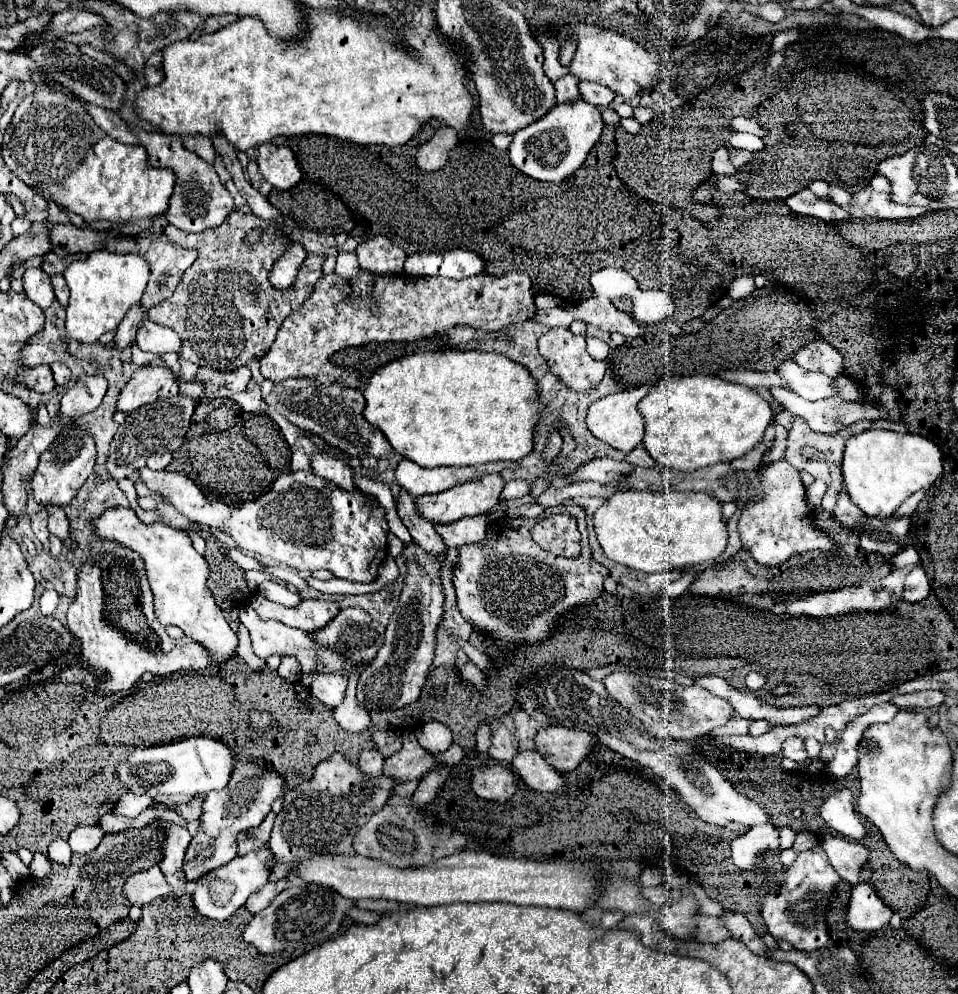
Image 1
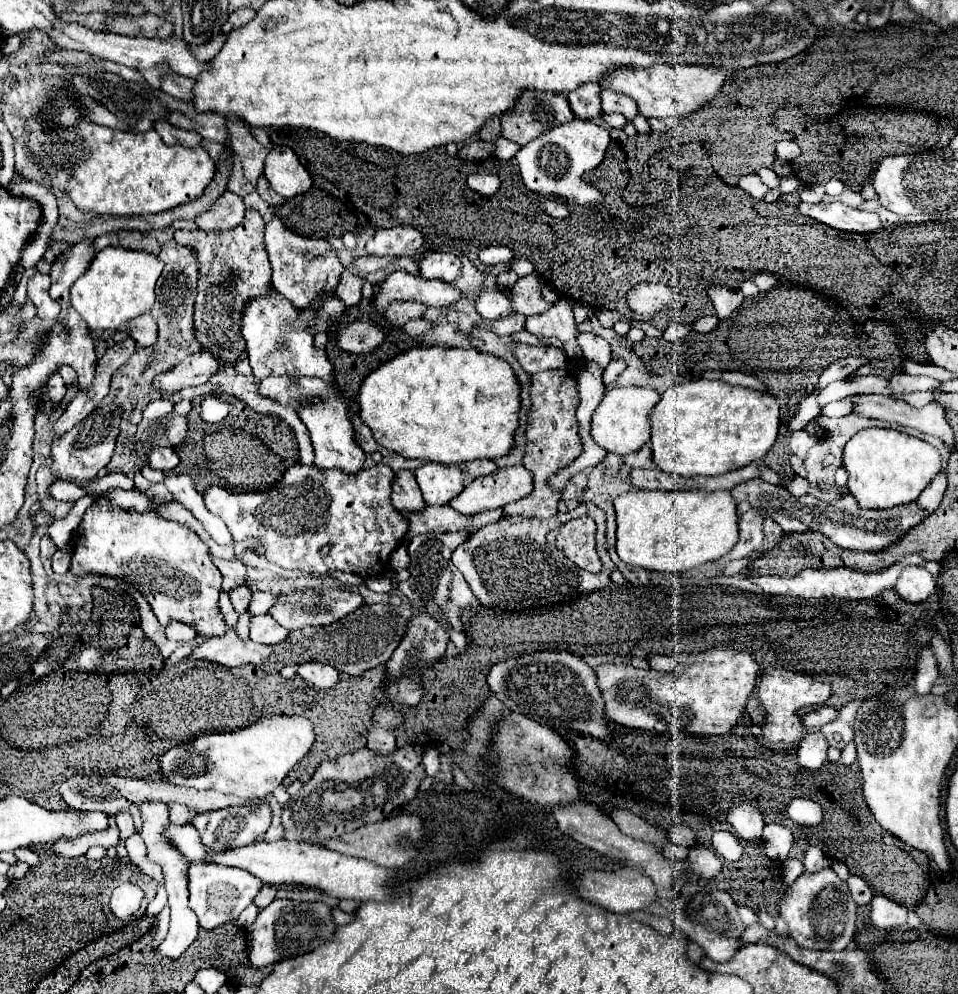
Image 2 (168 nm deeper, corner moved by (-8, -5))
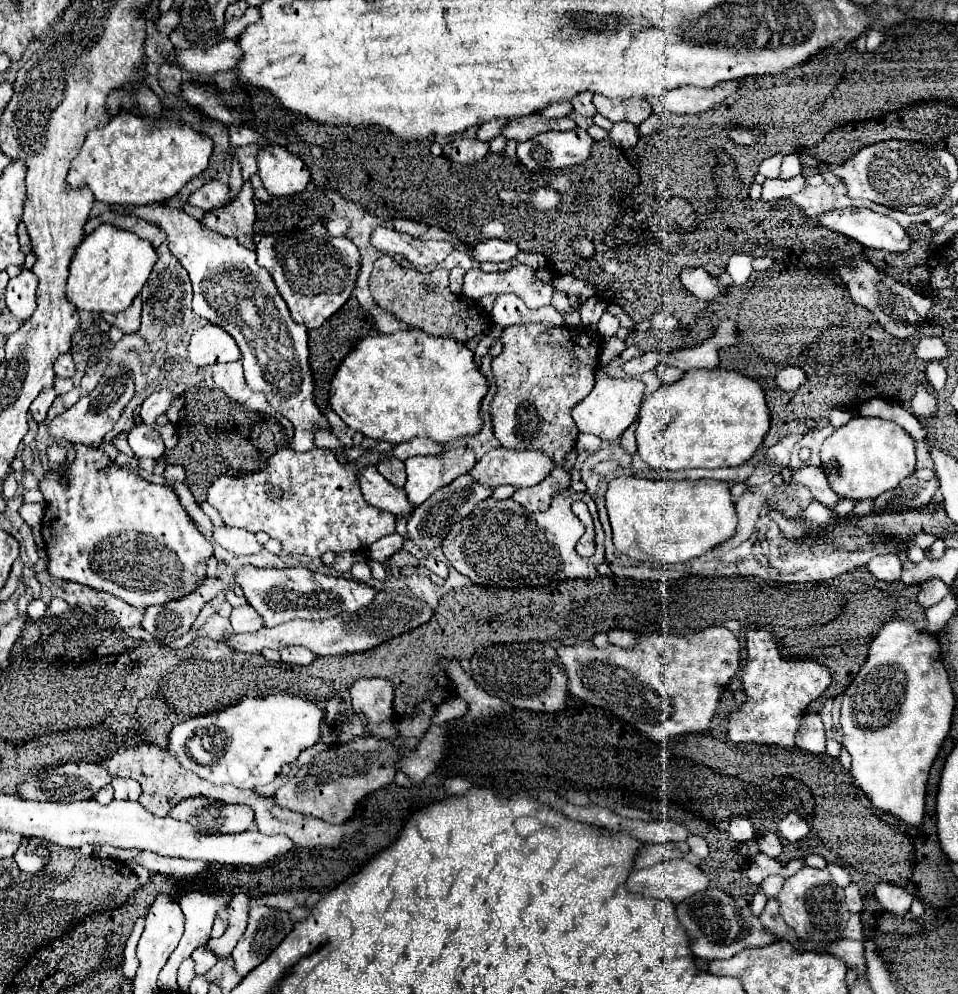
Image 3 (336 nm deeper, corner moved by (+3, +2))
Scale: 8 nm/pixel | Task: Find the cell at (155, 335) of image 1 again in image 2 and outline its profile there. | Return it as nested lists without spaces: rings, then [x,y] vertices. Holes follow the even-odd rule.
[[[151,315],[137,317],[135,321],[129,321],[129,335],[137,341],[141,347],[153,347],[157,343],[157,325]]]

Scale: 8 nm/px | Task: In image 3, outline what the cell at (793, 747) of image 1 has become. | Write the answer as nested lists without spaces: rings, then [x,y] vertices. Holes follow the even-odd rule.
[[[806,714],[800,720],[800,728],[796,732],[796,746],[800,750],[812,752],[812,754],[824,754],[826,752],[824,724],[822,724],[818,714]]]

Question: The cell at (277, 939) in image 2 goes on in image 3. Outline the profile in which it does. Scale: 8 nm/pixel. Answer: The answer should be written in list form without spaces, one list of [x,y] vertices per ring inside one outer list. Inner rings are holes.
[[[266,906],[252,908],[248,928],[232,950],[234,970],[244,978],[250,970],[268,958],[268,954],[292,930],[292,926],[294,922],[290,920],[288,912]]]

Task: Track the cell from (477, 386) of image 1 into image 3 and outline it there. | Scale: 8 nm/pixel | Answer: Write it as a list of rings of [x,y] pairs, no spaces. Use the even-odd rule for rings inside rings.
[[[400,330],[400,332],[394,332],[394,334],[380,334],[380,336],[364,336],[360,338],[358,342],[354,342],[350,354],[342,360],[342,364],[338,366],[336,374],[332,376],[330,380],[330,408],[346,422],[346,426],[354,432],[362,432],[364,436],[372,438],[372,440],[386,440],[386,442],[392,442],[392,444],[402,444],[402,442],[408,442],[412,438],[432,438],[434,442],[444,442],[444,444],[450,444],[458,438],[464,438],[464,436],[470,436],[470,434],[476,434],[480,428],[482,428],[482,420],[480,420],[480,402],[484,398],[484,394],[488,392],[488,384],[486,384],[486,378],[480,374],[478,366],[474,364],[474,352],[470,348],[466,348],[466,344],[460,344],[456,338],[452,336],[432,336],[432,334],[426,334],[422,330]]]

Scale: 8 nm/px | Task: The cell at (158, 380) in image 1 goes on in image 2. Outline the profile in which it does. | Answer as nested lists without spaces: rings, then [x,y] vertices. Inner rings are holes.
[[[199,351],[197,355],[187,357],[177,367],[159,373],[153,379],[153,387],[163,393],[177,393],[185,387],[205,383],[219,367],[223,367],[223,363],[215,361],[215,357],[211,357],[209,353]]]

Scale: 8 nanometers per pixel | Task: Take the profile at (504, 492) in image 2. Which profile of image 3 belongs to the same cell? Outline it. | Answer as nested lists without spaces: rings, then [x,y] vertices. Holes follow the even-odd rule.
[[[500,446],[484,454],[470,474],[486,486],[512,484],[526,488],[550,476],[554,466],[554,460],[542,450],[510,450]]]

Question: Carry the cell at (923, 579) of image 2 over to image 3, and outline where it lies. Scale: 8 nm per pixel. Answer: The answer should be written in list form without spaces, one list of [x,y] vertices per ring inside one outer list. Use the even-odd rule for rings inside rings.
[[[884,554],[884,556],[874,556],[868,566],[866,566],[878,580],[884,582],[898,582],[900,572],[902,572],[902,562],[896,554]]]

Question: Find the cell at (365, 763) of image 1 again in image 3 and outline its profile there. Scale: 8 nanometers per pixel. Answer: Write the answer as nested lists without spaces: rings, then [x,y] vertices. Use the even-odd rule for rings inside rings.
[[[358,678],[350,686],[352,706],[356,714],[364,714],[368,722],[384,722],[392,716],[394,690],[384,678]]]

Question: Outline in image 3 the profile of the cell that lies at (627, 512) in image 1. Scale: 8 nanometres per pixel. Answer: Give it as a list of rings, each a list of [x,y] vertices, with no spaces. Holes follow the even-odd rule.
[[[636,476],[616,478],[610,482],[606,492],[606,508],[614,532],[614,546],[640,562],[666,562],[682,564],[698,558],[718,544],[724,544],[736,532],[736,510],[730,496],[728,482],[718,480],[646,480]]]

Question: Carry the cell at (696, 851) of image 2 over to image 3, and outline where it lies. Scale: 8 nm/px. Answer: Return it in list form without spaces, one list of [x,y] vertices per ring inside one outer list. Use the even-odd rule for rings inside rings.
[[[690,834],[686,842],[690,844],[690,850],[692,850],[696,856],[700,856],[702,860],[708,856],[708,844],[706,844],[706,840],[704,840],[702,836],[694,836],[694,834]]]

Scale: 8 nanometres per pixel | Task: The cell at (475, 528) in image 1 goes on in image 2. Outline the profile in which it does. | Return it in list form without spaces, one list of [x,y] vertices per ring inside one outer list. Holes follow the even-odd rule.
[[[427,505],[421,513],[407,513],[409,519],[409,533],[405,535],[407,539],[419,535],[419,533],[459,533],[465,531],[467,535],[477,533],[481,527],[489,523],[497,523],[499,517],[503,517],[501,509],[479,513],[479,515],[461,515],[455,513],[449,505],[441,507],[431,507]]]

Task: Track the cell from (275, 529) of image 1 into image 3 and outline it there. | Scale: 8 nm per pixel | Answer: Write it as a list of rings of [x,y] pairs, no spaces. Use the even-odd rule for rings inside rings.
[[[416,438],[398,444],[386,454],[366,454],[348,466],[336,462],[326,450],[310,450],[296,454],[290,448],[278,450],[266,466],[244,478],[220,476],[208,488],[208,502],[220,512],[226,526],[244,528],[248,532],[266,532],[282,542],[286,554],[306,554],[320,558],[324,552],[366,552],[372,542],[396,532],[396,516],[370,506],[358,486],[358,470],[366,464],[376,464],[384,456],[404,460],[408,456],[436,456],[446,446],[430,438]]]

